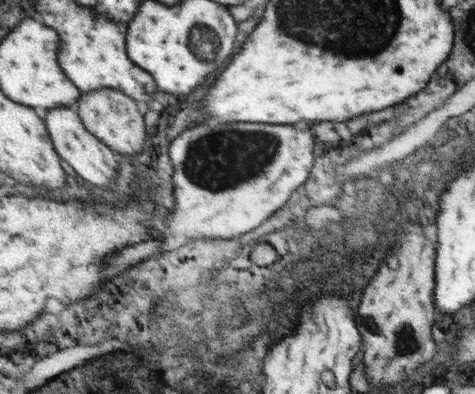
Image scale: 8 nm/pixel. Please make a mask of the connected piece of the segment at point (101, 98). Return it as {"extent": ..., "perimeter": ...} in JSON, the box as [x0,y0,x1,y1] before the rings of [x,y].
{"extent":[76,88,147,158],"perimeter":[[[113,88],[84,92],[76,108],[85,127],[118,155],[123,154],[134,158],[137,153],[141,153],[145,137],[147,137],[147,125],[137,100],[129,94],[121,93]]]}

